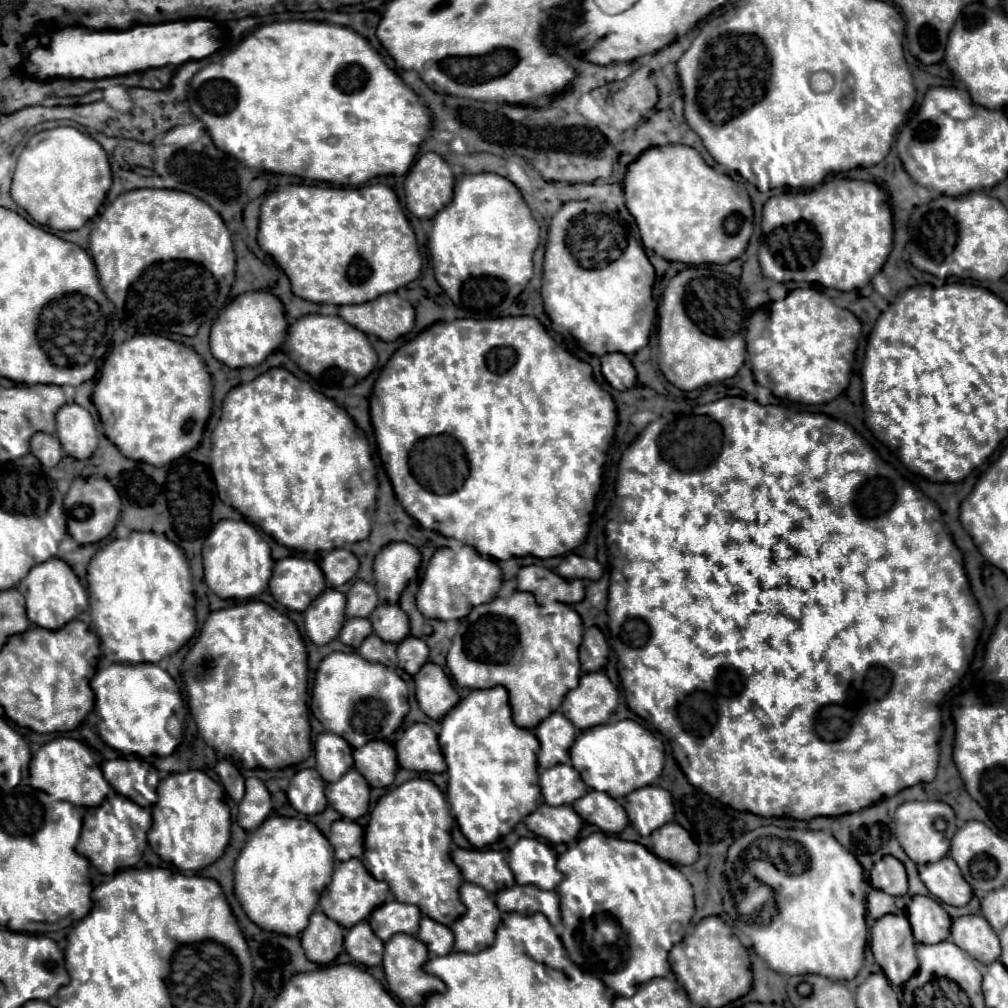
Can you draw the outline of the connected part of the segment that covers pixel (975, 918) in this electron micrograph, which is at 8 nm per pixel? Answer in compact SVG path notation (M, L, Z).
M964 915L954 919L950 941L984 965L994 963L1000 953L998 935L982 915Z

